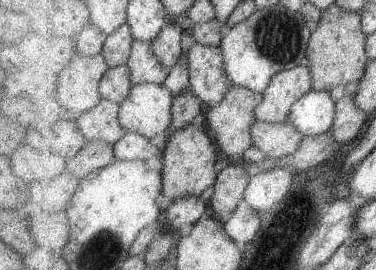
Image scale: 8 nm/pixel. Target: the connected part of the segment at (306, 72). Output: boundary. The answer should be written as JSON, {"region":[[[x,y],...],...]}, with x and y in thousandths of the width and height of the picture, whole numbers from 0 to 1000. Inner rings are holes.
{"region":[[[819,241],[737,270],[699,344],[697,381],[681,396],[681,441],[726,459],[771,448],[782,381],[830,333],[835,293]]]}

